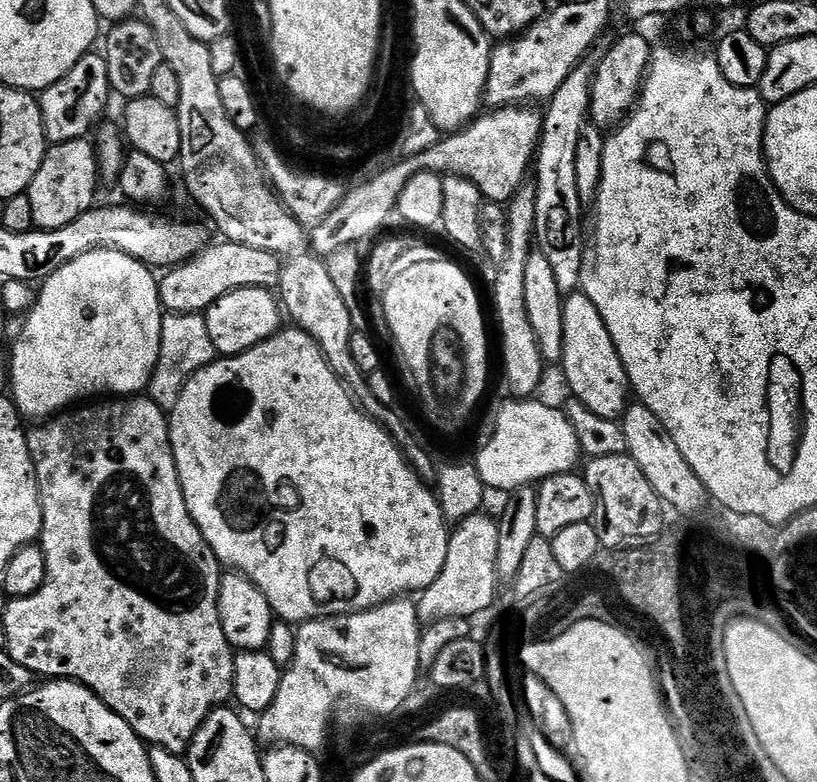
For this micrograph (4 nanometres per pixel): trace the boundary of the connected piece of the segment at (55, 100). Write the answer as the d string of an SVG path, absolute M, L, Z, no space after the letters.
M89 52L77 62L74 70L70 70L70 74L39 93L42 126L49 145L85 139L89 135L87 132L103 118L112 87L108 77L108 61L98 52Z

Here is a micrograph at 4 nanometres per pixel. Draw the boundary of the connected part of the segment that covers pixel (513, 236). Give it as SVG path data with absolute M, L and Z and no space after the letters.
M525 186L516 191L516 195L506 205L508 216L508 245L506 246L505 261L498 265L500 272L496 276L496 285L492 288L492 304L496 307L496 320L500 323L500 344L504 347L504 376L508 379L508 388L516 398L528 398L540 384L544 376L546 361L538 350L534 338L534 328L530 326L530 318L526 314L526 258L534 251L536 238L536 189Z

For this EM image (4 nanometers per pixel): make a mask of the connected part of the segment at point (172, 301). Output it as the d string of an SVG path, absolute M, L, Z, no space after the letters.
M219 242L213 248L205 247L197 256L183 264L169 268L159 281L160 303L168 312L205 313L210 305L226 294L243 288L275 289L280 283L280 260L266 250Z

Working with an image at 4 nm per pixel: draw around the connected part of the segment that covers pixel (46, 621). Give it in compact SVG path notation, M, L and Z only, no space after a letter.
M112 398L107 402L96 402L93 404L96 404L93 408L81 407L79 410L76 410L81 410L81 412L73 411L71 413L71 415L73 414L72 417L68 417L68 414L60 414L55 418L49 419L47 422L37 423L33 427L36 429L31 429L28 432L28 449L30 450L30 458L33 464L36 465L36 485L40 488L42 530L40 531L38 543L40 549L44 551L44 557L46 558L46 578L42 582L40 589L34 594L30 594L26 598L18 598L17 600L9 599L7 606L2 610L2 622L6 626L6 642L8 643L6 651L10 658L14 658L14 662L18 662L18 666L26 666L26 670L30 670L37 677L51 678L54 680L77 680L77 682L97 696L106 707L114 710L114 714L122 717L134 730L134 734L140 736L145 745L165 748L177 754L184 754L187 753L188 743L194 738L198 726L202 726L202 722L206 722L206 718L215 708L227 705L233 699L232 683L234 682L234 662L236 661L236 657L233 648L230 646L230 642L226 642L226 634L222 634L222 622L218 618L218 594L220 593L222 565L217 560L214 550L210 550L206 538L202 538L202 534L198 530L198 526L186 506L186 498L182 494L182 486L178 478L178 466L174 462L174 454L172 453L170 420L166 413L153 400L147 398Z

